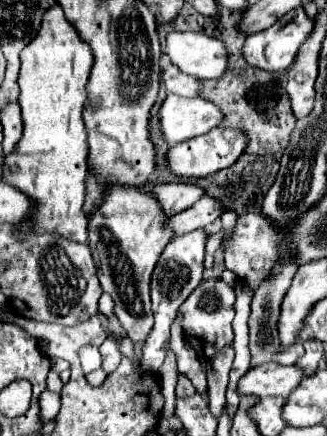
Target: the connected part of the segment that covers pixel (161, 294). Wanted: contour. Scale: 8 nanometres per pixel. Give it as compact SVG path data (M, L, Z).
M197 229L193 233L185 233L175 237L163 251L151 279L151 301L153 301L153 315L155 325L143 345L143 367L151 373L157 373L163 359L165 359L165 343L169 339L169 327L183 305L183 301L191 295L191 291L201 283L203 275L203 255L205 255L205 231Z

